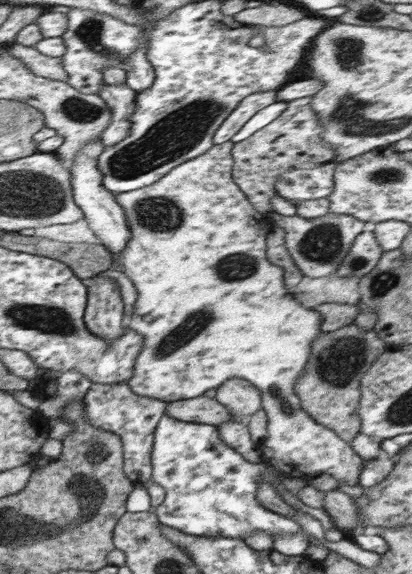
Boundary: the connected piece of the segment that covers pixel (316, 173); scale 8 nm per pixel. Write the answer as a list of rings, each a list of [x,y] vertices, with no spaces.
[[[330,162],[320,167],[288,170],[279,176],[278,193],[296,205],[316,198],[327,198],[335,192],[336,166],[338,163]]]

